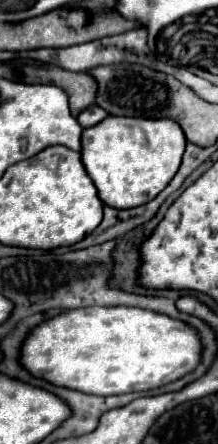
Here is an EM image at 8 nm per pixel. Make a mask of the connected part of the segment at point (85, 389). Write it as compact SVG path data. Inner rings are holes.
M85 307L71 309L51 319L41 321L33 327L19 353L19 363L33 377L45 379L53 385L63 385L67 389L79 389L81 393L133 393L133 391L151 391L161 385L167 385L185 373L193 371L199 363L201 343L193 327L183 321L147 311L137 307Z

